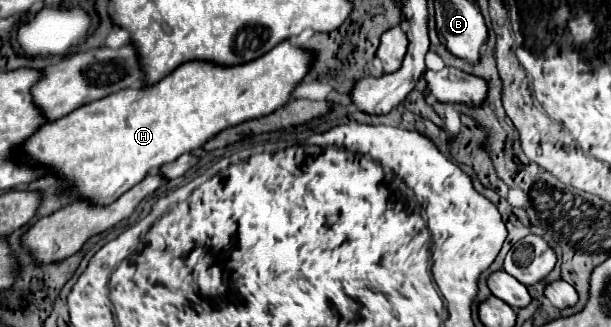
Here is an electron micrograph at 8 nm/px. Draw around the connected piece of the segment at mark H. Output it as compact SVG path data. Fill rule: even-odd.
M290 40L236 68L190 60L156 84L126 88L44 124L28 138L22 156L28 156L32 164L50 166L80 198L106 206L150 172L158 172L160 164L170 164L186 152L200 150L216 132L282 108L292 100L296 86L306 74L308 56Z

